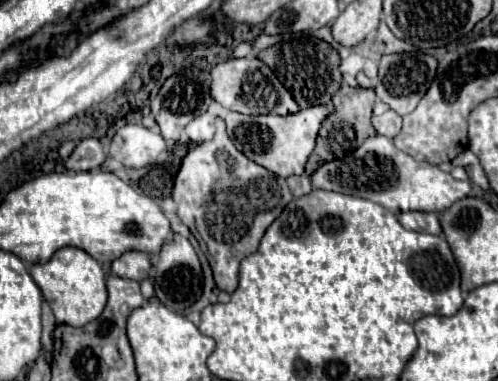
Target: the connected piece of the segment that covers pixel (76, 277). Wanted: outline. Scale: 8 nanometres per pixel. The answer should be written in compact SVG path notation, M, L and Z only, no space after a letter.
M75 247L59 249L47 263L33 265L31 277L41 287L43 297L53 309L57 323L65 323L71 327L83 327L89 321L97 319L107 303L105 273L101 265L81 249L75 249Z

